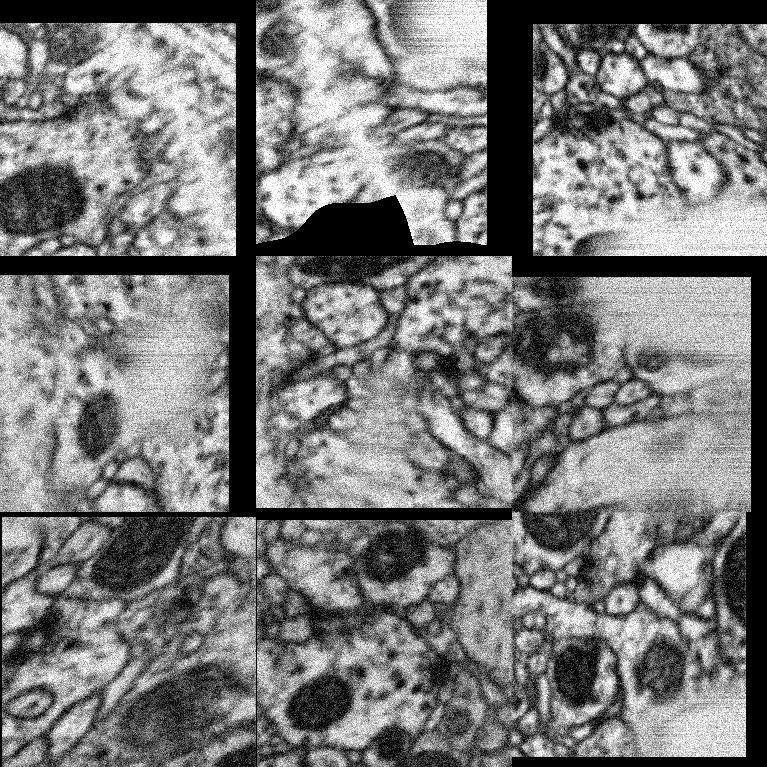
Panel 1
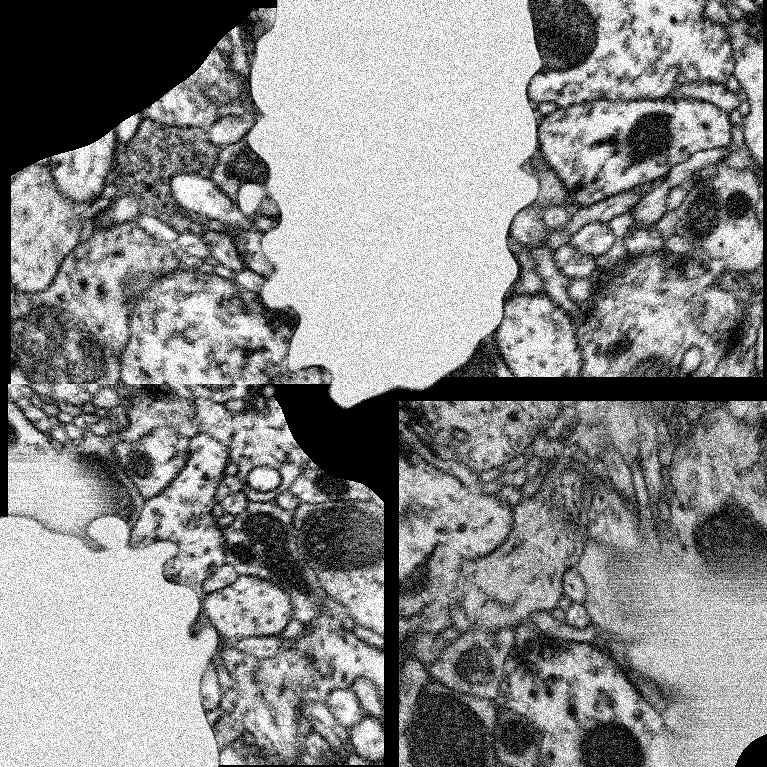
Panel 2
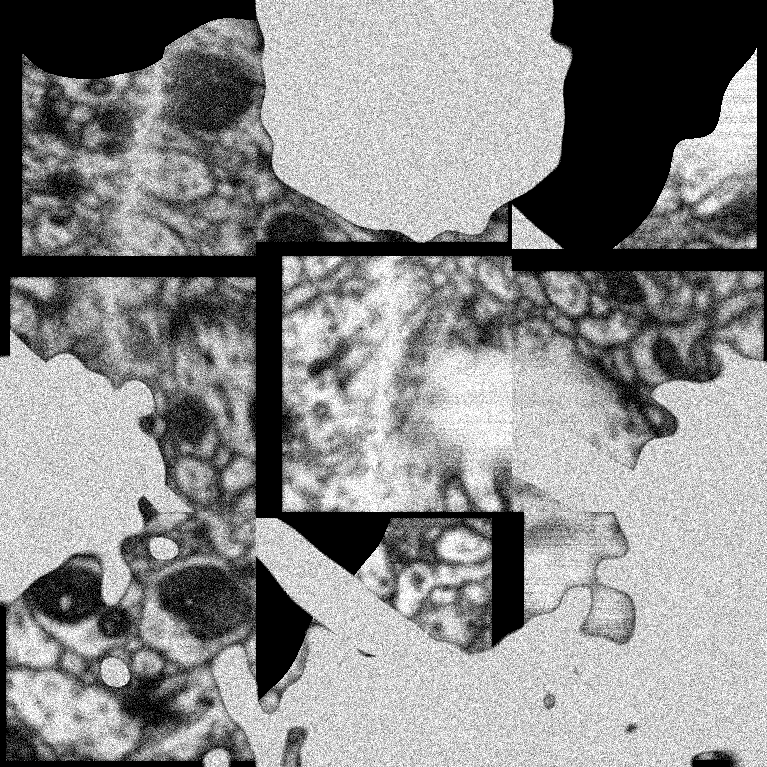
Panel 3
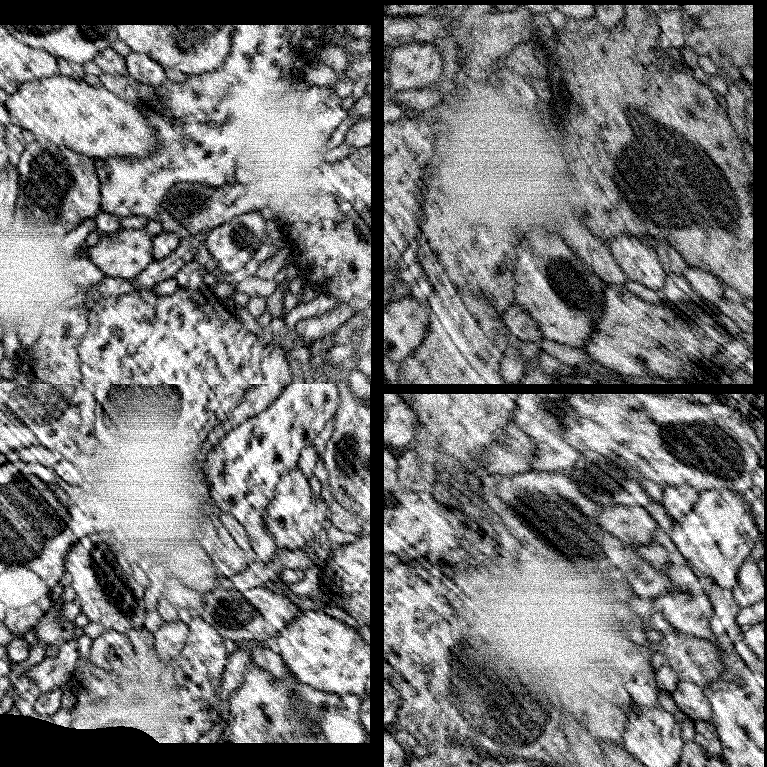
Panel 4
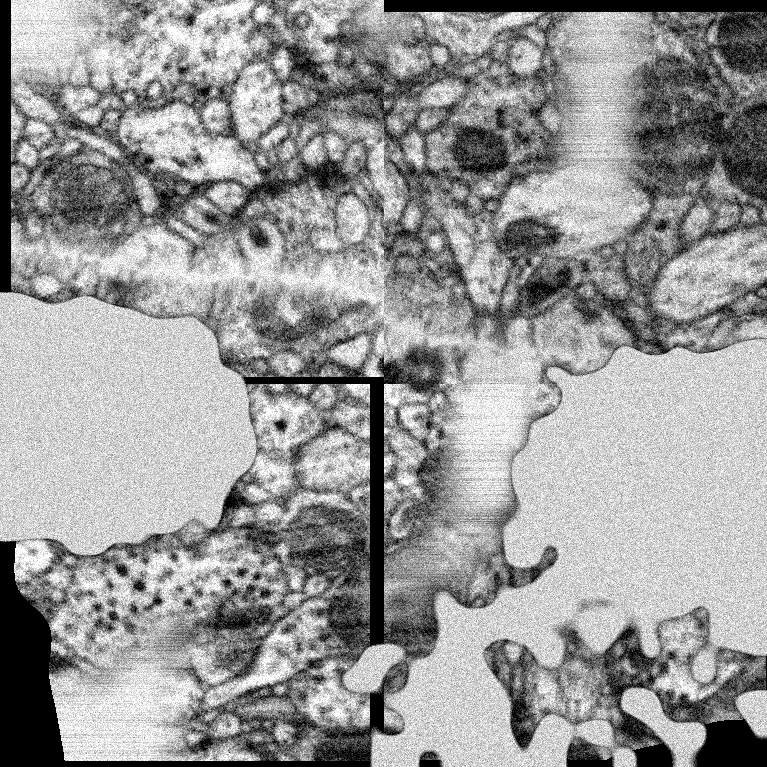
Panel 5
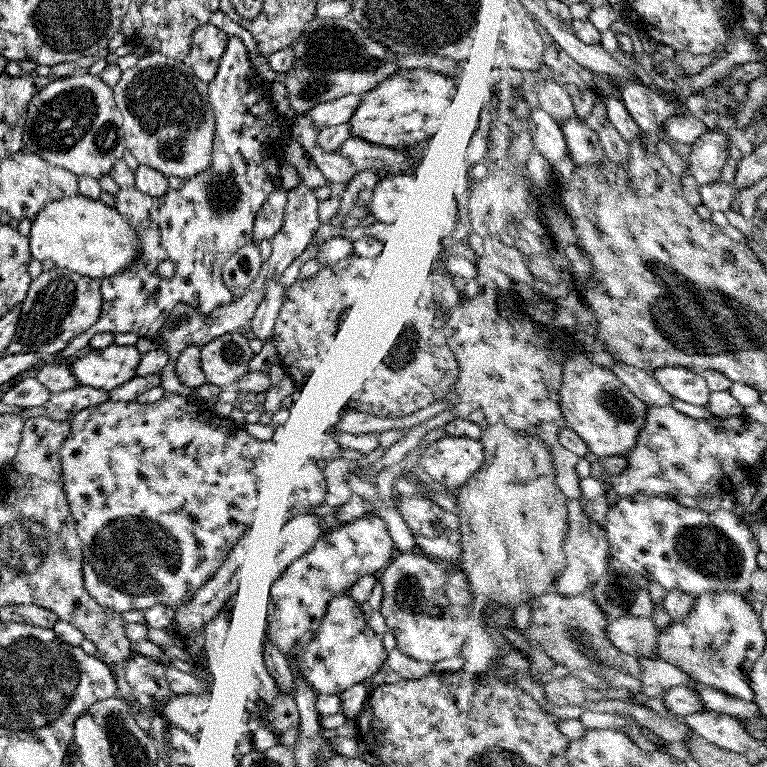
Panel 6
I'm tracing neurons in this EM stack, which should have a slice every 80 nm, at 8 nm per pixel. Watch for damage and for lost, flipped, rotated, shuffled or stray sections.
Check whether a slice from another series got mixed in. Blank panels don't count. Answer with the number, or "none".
5

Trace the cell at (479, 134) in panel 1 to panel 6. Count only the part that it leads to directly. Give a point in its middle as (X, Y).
(200, 716)

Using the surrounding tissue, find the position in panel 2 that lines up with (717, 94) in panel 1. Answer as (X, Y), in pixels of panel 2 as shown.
(169, 189)

